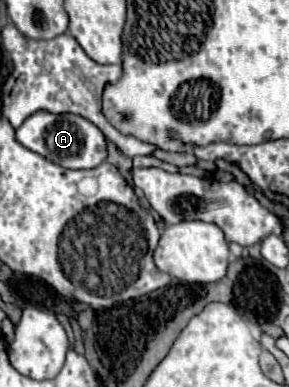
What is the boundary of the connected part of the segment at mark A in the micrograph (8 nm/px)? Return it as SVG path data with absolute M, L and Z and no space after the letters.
M38 111L22 123L20 131L16 129L16 139L30 151L40 153L48 161L62 165L66 169L94 169L108 157L104 133L88 119L72 113L52 115L46 111Z

